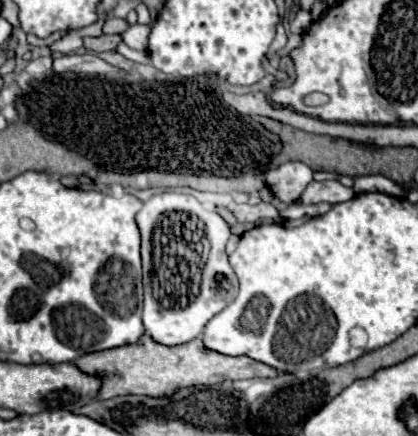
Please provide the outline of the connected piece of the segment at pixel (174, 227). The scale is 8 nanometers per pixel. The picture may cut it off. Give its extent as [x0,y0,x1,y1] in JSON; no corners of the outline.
[137,193,239,345]

